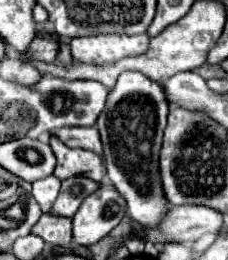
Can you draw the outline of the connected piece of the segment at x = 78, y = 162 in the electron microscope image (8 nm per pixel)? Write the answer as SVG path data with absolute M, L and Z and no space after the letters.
M56 135L50 137L50 147L58 159L54 175L58 179L70 179L74 175L92 175L94 181L102 181L106 175L104 161L86 149L70 149Z

